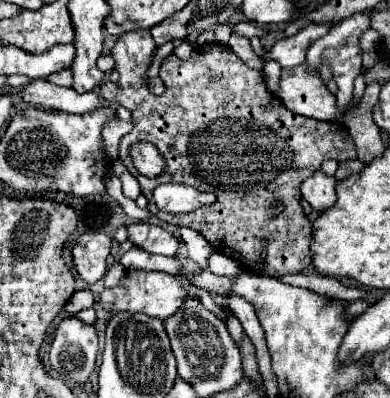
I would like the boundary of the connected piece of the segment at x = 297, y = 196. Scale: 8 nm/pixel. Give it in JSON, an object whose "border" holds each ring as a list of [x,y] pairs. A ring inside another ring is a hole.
{"border":[[[147,29],[121,35],[111,49],[111,57],[115,59],[115,71],[121,77],[117,83],[103,81],[97,89],[105,101],[117,101],[121,107],[131,111],[133,129],[127,135],[123,135],[119,145],[119,159],[123,161],[123,165],[127,165],[127,171],[129,173],[135,171],[133,161],[129,157],[129,147],[135,141],[149,141],[157,145],[157,149],[163,153],[167,161],[165,175],[157,179],[149,179],[143,175],[137,177],[141,185],[141,193],[149,199],[149,211],[157,215],[161,221],[199,231],[215,247],[217,253],[233,257],[245,269],[251,269],[259,259],[267,261],[267,275],[299,273],[307,269],[313,263],[313,251],[311,251],[313,225],[301,209],[301,183],[307,177],[311,177],[315,171],[319,171],[325,159],[347,161],[357,157],[355,145],[347,129],[341,123],[317,121],[317,119],[291,113],[279,101],[277,95],[267,91],[261,71],[247,67],[231,51],[231,47],[221,43],[207,43],[207,45],[193,47],[193,53],[187,61],[181,61],[175,55],[167,57],[159,73],[167,89],[161,97],[155,97],[149,93],[147,77],[145,77],[153,53],[155,53],[155,41]],[[161,183],[187,183],[197,187],[199,191],[215,193],[217,201],[189,215],[163,213],[153,203],[153,189]],[[273,203],[281,203],[283,213],[271,215],[269,209]]]}

